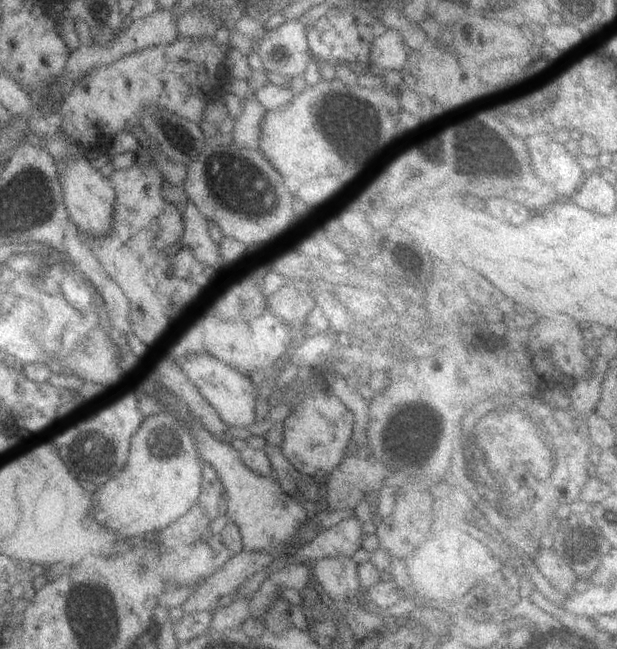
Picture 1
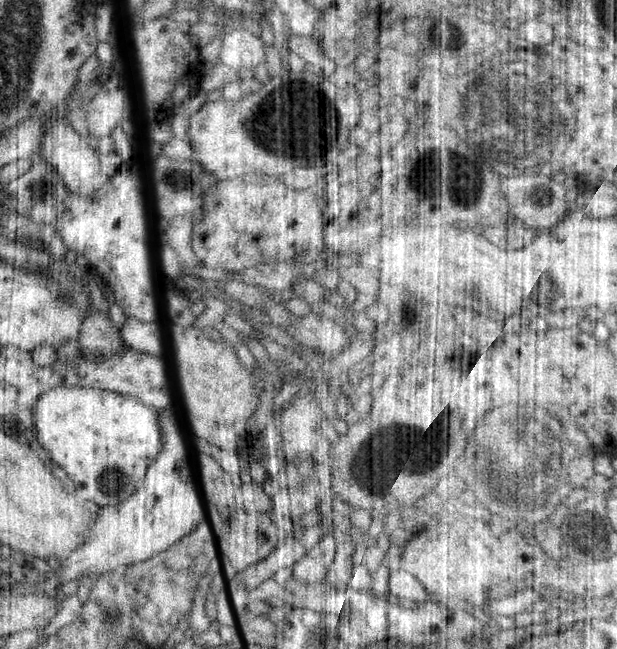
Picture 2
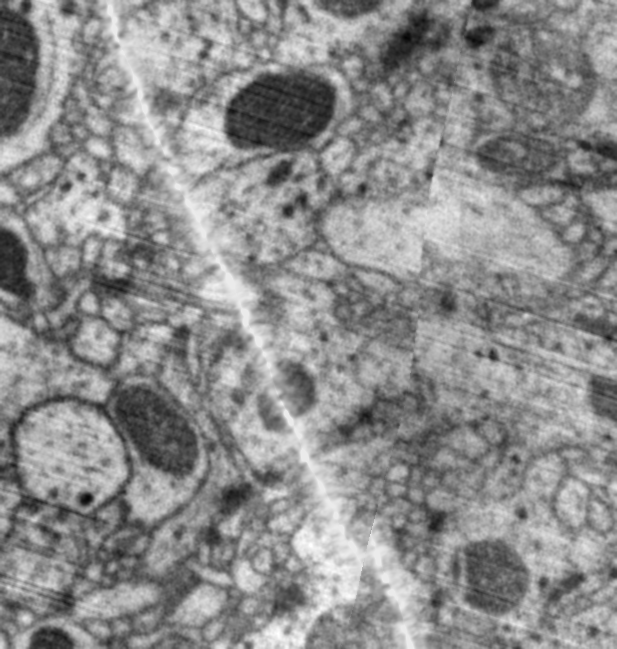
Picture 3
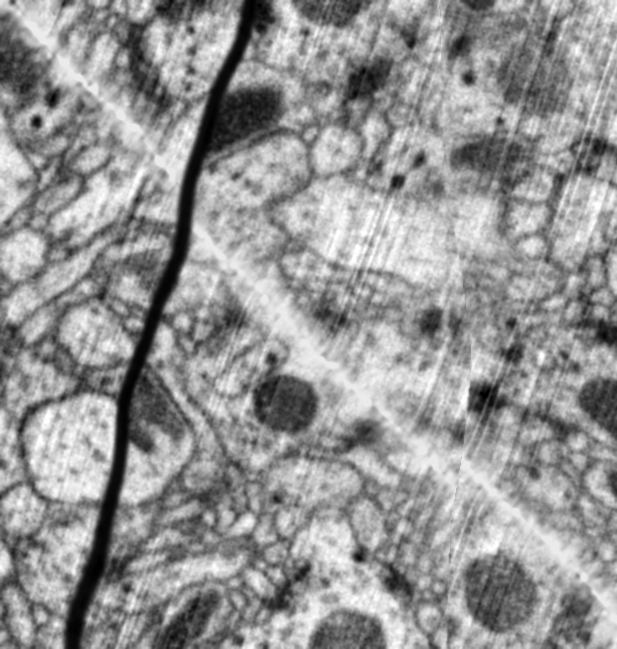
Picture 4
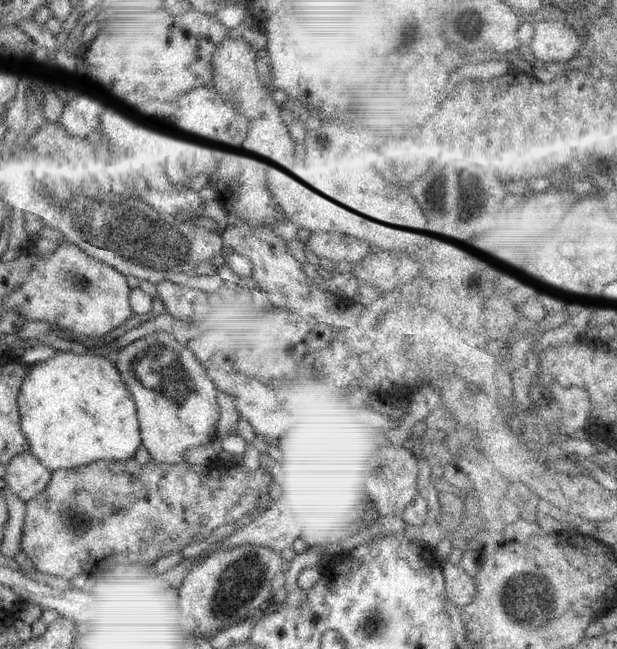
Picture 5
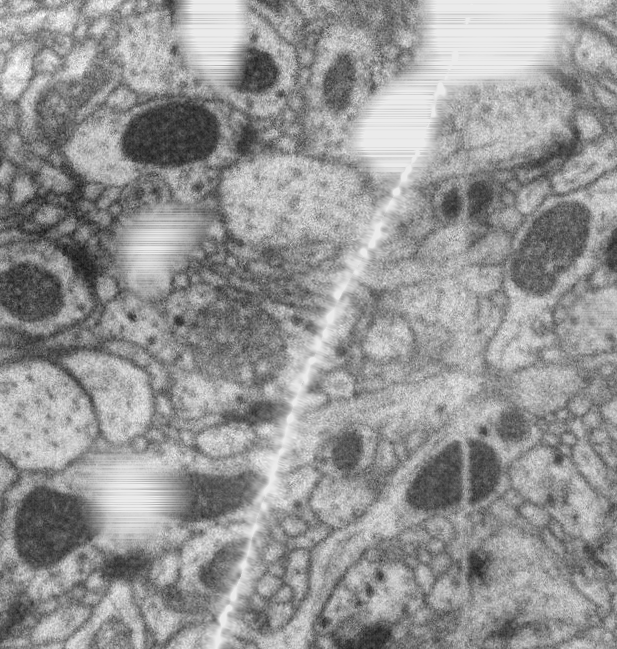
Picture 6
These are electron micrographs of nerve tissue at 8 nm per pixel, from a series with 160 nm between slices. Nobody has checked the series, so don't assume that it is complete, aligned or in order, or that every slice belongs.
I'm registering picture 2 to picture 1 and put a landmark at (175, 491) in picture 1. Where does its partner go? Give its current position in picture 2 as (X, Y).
(191, 515)

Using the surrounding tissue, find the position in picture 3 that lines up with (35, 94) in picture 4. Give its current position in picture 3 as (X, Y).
(15, 92)

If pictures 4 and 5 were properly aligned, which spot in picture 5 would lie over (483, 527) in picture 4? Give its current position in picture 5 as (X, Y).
(511, 534)

